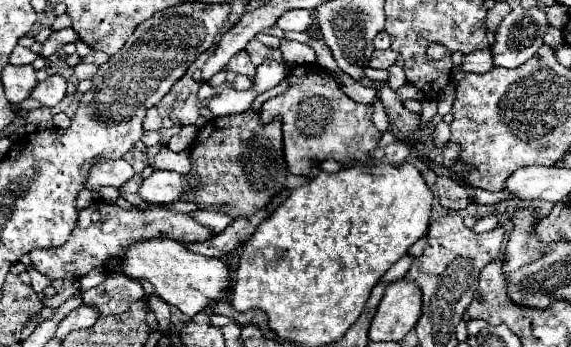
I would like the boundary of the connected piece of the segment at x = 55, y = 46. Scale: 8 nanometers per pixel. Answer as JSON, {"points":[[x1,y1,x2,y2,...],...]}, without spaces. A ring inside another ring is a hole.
{"points":[[65,28,65,30,59,30,59,32,53,32,45,42,43,42,43,48,41,48,41,56,51,56,55,52,61,50,63,44,67,42,77,42,77,32,73,28]]}

